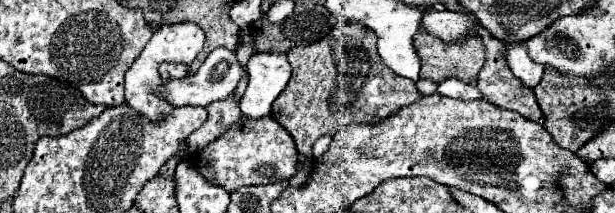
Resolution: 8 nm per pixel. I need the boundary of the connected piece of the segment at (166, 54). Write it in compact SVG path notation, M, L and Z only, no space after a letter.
M170 24L160 28L150 42L146 44L146 48L142 50L142 54L134 60L132 68L126 72L126 102L134 108L140 110L142 114L146 114L150 120L156 120L160 116L166 116L168 110L172 110L172 106L168 106L164 100L158 100L152 90L158 88L158 84L162 82L158 78L158 66L162 62L182 62L182 64L192 64L192 60L198 56L198 52L203 49L205 42L205 34L200 26L196 24Z

